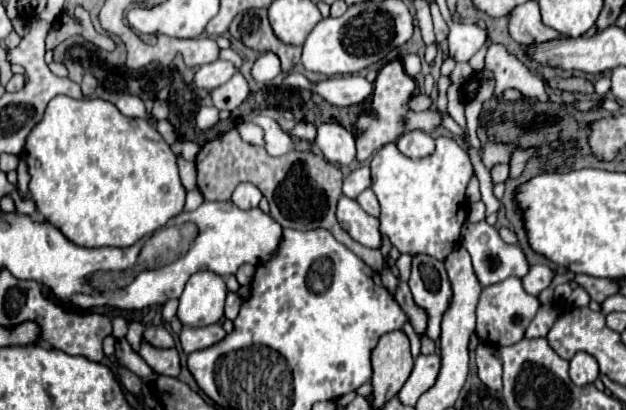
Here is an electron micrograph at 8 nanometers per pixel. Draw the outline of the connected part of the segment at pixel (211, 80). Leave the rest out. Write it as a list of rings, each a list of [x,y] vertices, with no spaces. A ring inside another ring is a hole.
[[[216,60],[216,62],[210,62],[210,64],[202,64],[194,72],[192,86],[198,88],[198,90],[212,92],[214,88],[222,86],[224,82],[228,82],[234,72],[236,72],[234,66],[230,62],[226,62],[226,60]]]

